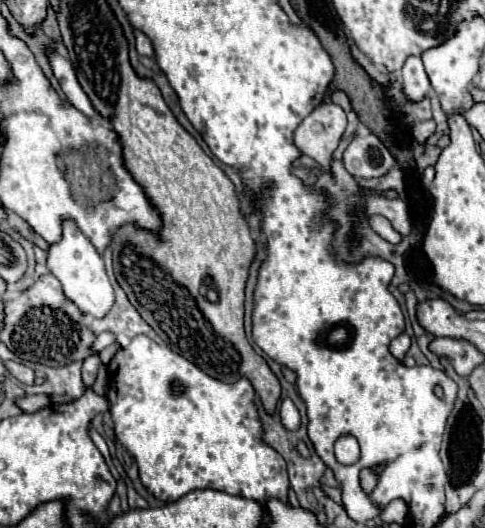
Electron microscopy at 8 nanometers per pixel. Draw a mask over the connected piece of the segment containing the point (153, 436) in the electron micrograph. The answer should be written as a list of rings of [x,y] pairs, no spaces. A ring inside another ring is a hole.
[[[138,335],[128,347],[122,347],[112,357],[108,389],[116,439],[128,449],[130,455],[134,455],[140,481],[156,499],[170,503],[196,489],[216,489],[228,495],[252,499],[262,505],[268,499],[288,503],[290,483],[284,469],[284,459],[262,443],[262,427],[254,405],[256,393],[248,379],[240,379],[232,385],[216,381],[182,355],[158,345],[146,335]],[[172,381],[180,381],[186,389],[178,399],[170,395]]]

